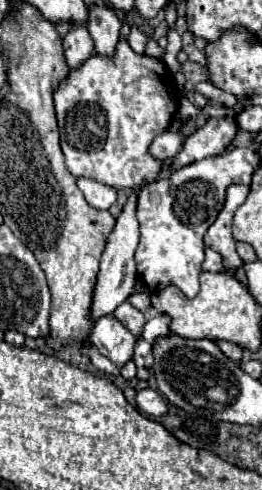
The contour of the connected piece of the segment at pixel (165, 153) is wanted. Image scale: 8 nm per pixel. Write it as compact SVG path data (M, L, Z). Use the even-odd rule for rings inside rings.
M165 131L153 139L153 143L149 145L149 155L153 155L159 161L173 159L181 151L181 143L183 143L181 133Z

